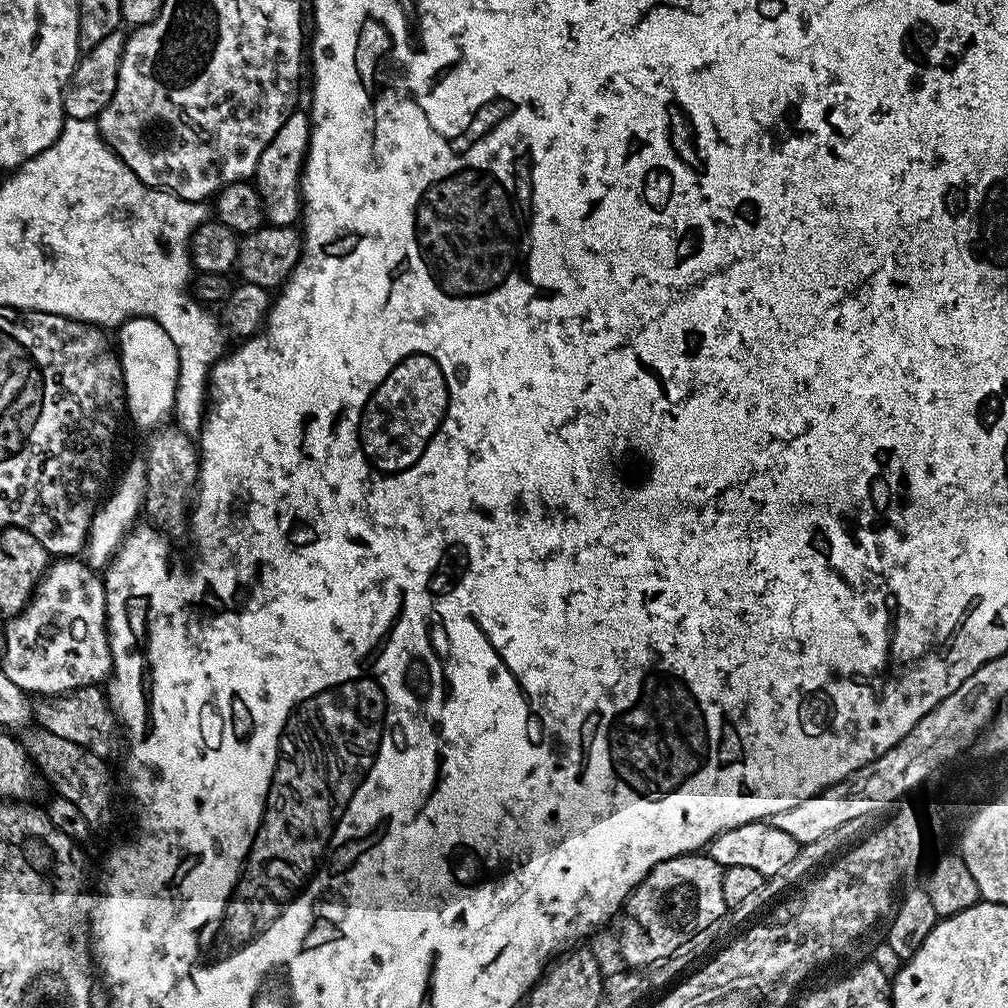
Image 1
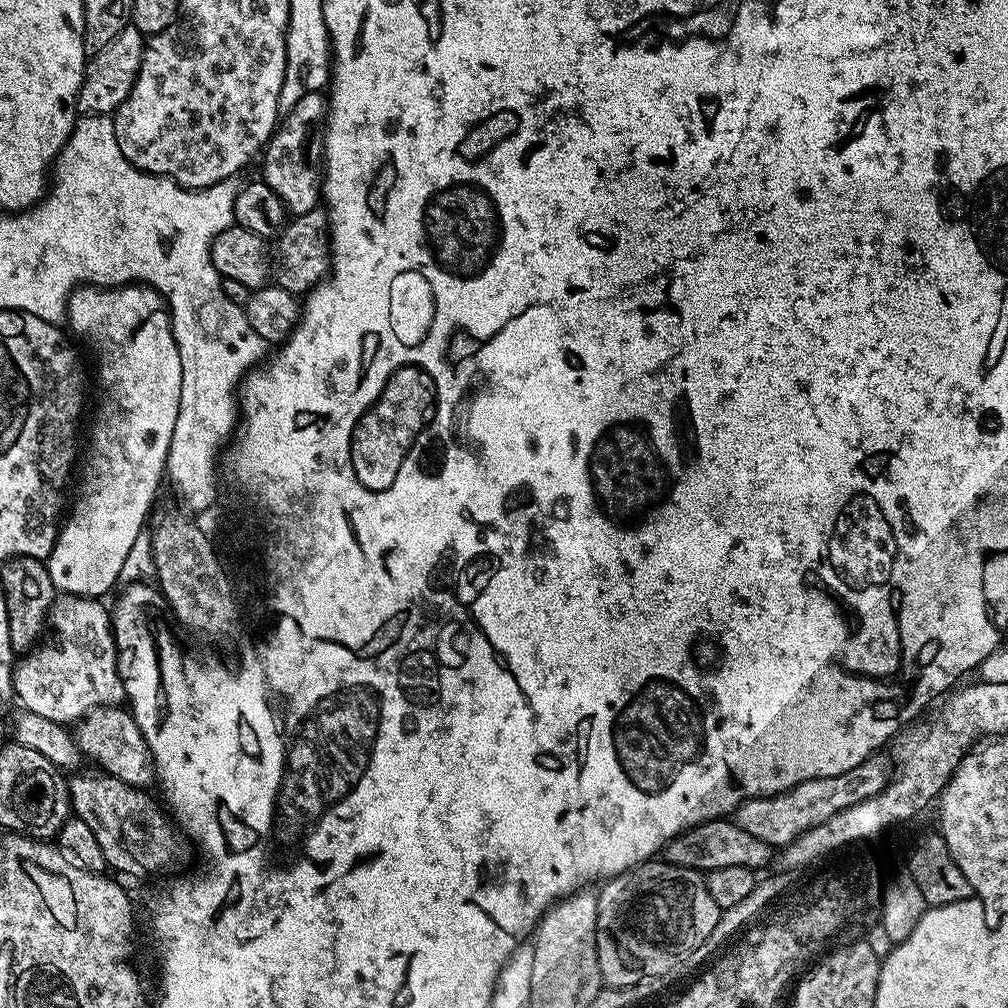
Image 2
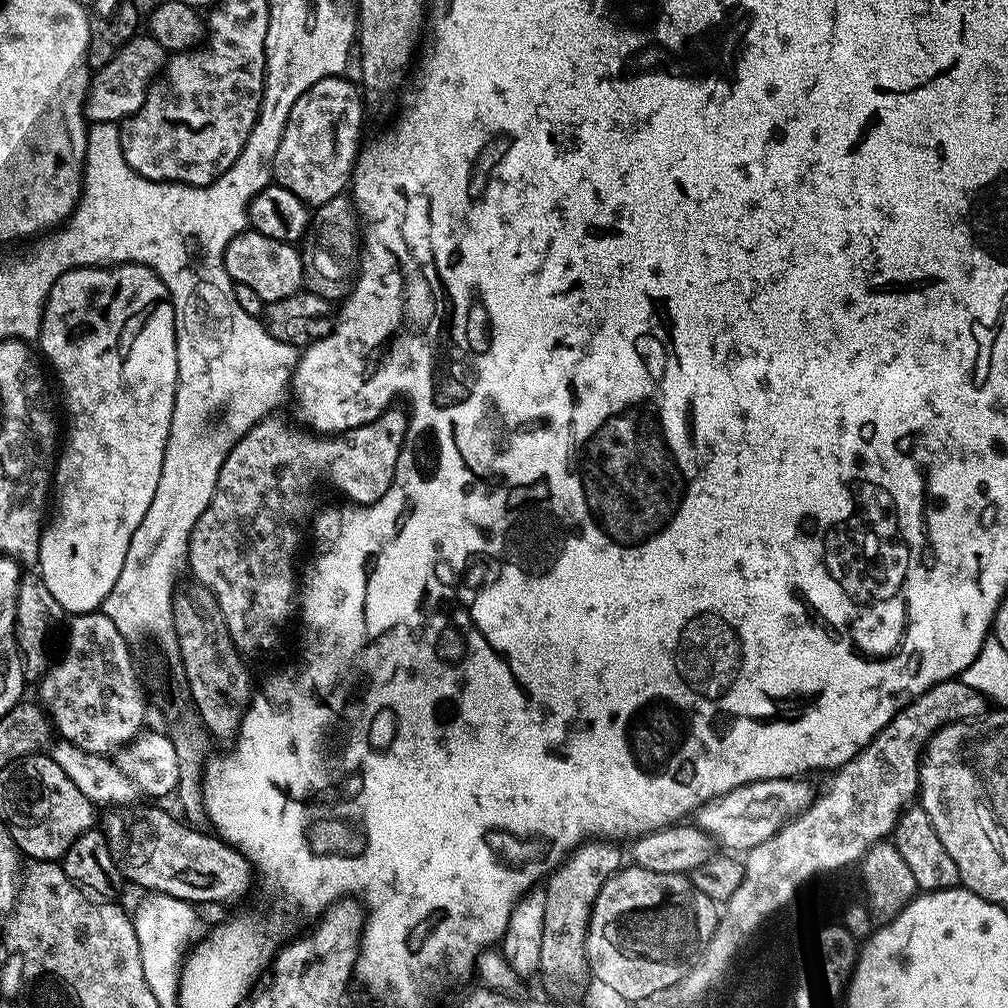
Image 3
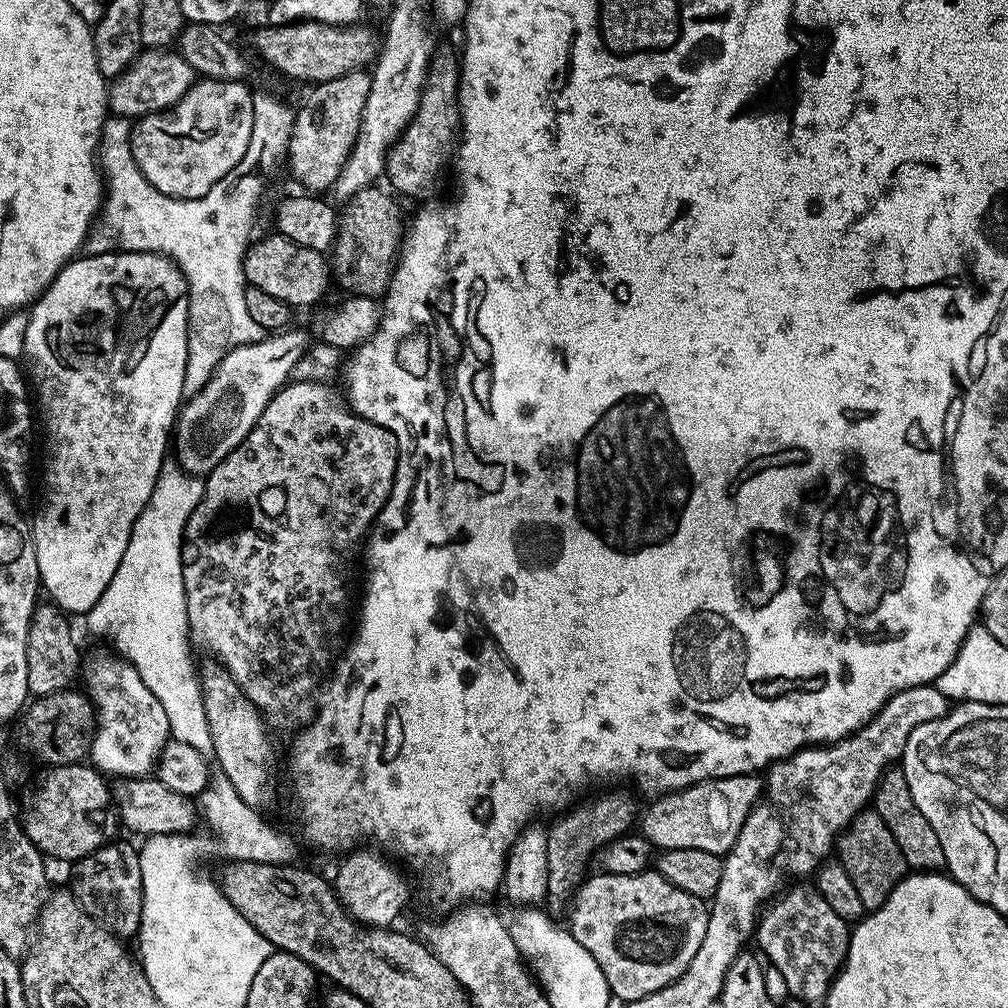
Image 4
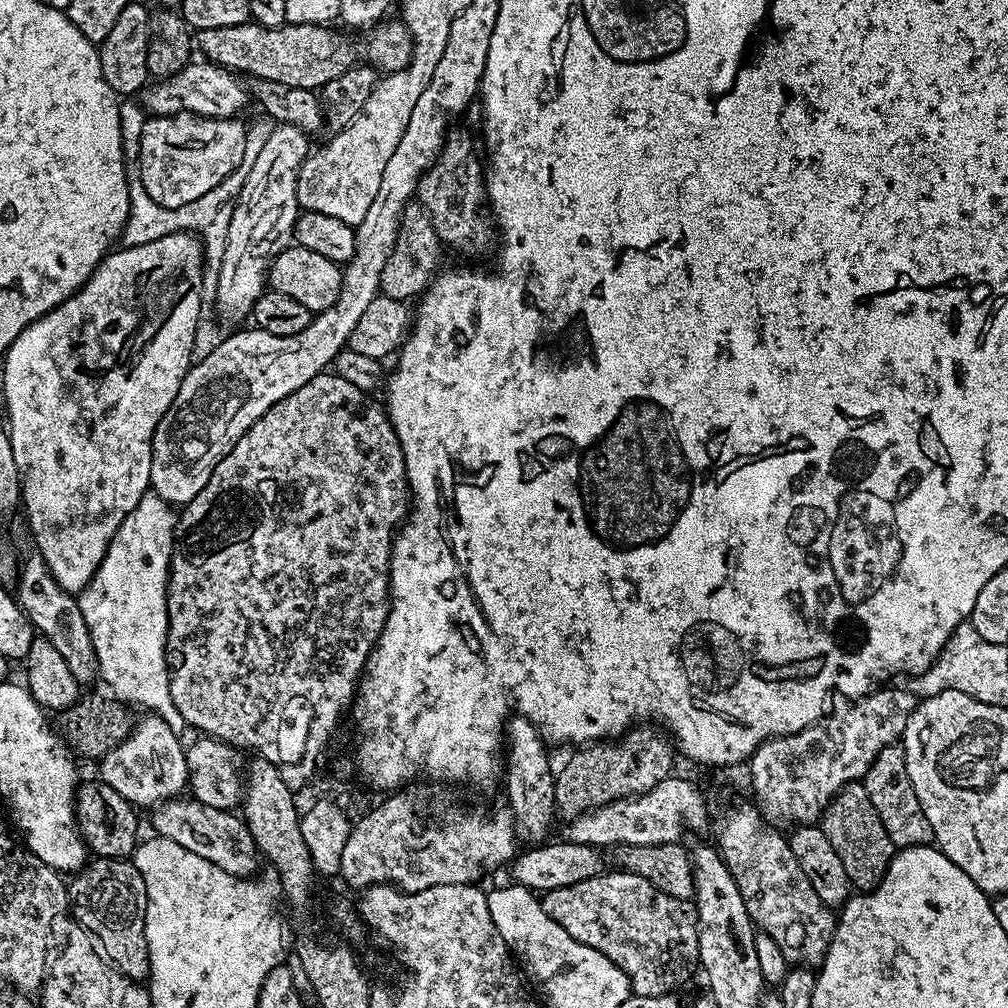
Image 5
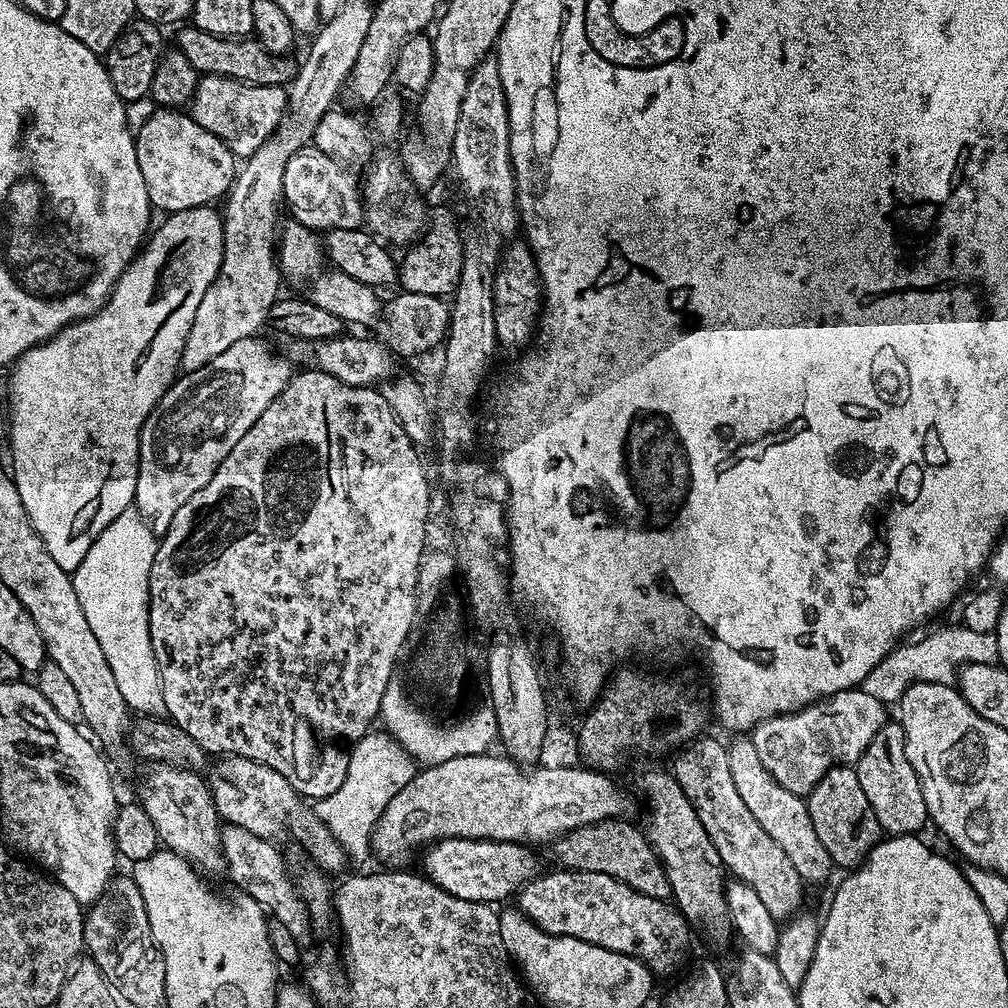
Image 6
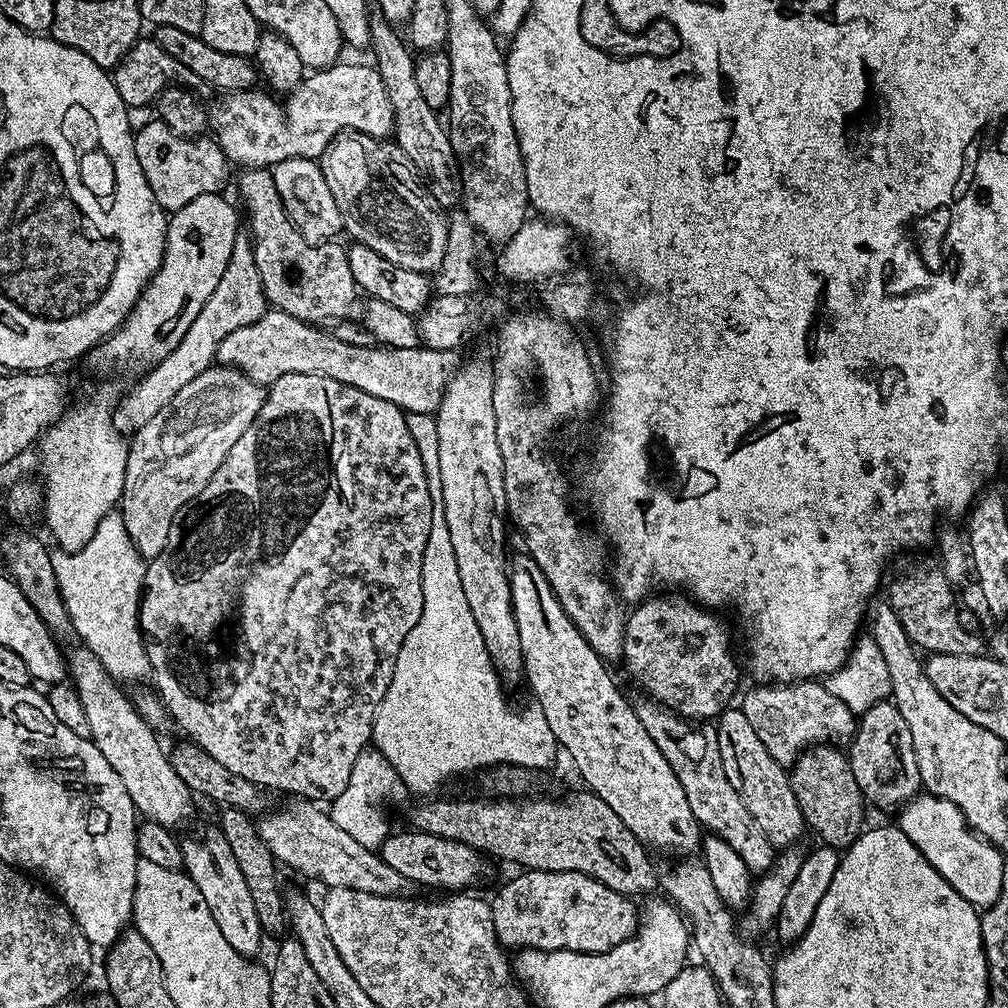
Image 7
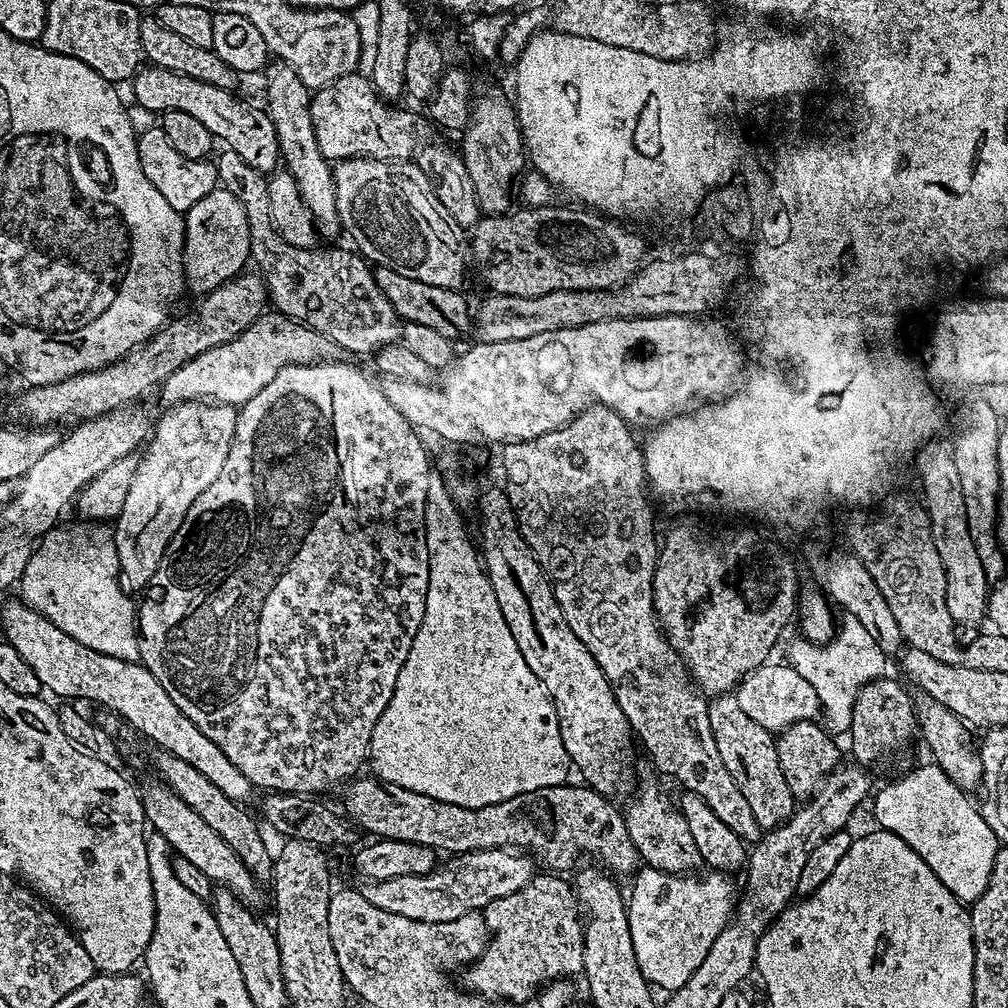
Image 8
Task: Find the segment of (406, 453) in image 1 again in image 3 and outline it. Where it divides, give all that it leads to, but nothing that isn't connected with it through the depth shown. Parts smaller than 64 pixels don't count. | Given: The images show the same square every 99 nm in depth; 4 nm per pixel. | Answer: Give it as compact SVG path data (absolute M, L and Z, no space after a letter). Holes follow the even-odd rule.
M389 410L381 414L376 420L368 424L361 424L358 428L353 428L347 432L339 434L317 434L311 430L305 430L303 427L295 428L292 424L287 424L280 417L280 414L272 414L267 418L260 420L249 432L247 432L237 444L230 450L226 462L222 462L222 470L218 474L218 482L206 510L194 522L192 533L188 539L188 551L186 553L187 567L192 567L191 579L202 587L208 588L218 602L222 610L222 618L230 630L230 638L234 642L236 651L245 658L256 656L259 652L272 652L280 644L280 639L284 636L284 627L288 624L288 619L293 619L294 613L298 608L298 568L296 572L296 548L295 544L299 542L300 536L296 533L295 524L307 517L313 511L311 492L315 490L316 484L329 484L332 488L337 488L344 495L345 501L353 504L373 504L382 498L390 490L392 480L396 477L396 469L400 467L400 454L404 450L404 435L408 429L408 417L402 411Z

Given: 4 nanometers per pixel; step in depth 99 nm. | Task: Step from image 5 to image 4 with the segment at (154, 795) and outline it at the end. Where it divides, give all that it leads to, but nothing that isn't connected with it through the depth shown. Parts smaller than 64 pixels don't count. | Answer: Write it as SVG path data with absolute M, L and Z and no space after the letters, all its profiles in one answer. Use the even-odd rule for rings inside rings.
M111 655L96 656L89 664L87 661L83 673L83 687L95 708L90 764L108 778L144 778L157 767L157 760L170 739L166 710L162 710L162 702L150 694L150 686L142 682L138 670L119 655Z

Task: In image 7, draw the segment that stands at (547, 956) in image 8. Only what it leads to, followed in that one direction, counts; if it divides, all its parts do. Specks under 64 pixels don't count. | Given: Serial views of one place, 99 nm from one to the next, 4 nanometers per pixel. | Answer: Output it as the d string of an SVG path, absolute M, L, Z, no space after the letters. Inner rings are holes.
M529 871L528 876L516 876L509 884L504 884L500 888L500 893L496 897L491 897L490 903L493 912L494 928L497 930L497 938L508 950L519 950L521 948L533 948L543 952L557 952L558 950L574 950L575 952L608 952L614 946L626 942L638 931L638 908L635 908L633 897L618 894L618 890L610 890L602 882L587 876L585 872L534 872Z

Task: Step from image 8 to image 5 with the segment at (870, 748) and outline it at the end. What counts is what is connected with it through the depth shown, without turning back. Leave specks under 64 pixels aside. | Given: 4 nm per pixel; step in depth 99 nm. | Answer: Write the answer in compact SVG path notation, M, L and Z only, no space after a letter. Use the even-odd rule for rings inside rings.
M903 743L888 744L874 758L870 770L862 781L866 794L870 798L870 806L882 818L882 826L886 826L886 834L890 834L890 842L898 850L913 848L923 844L931 845L936 835L930 826L930 818L926 818L926 810L922 810L922 802L918 802L918 794L914 794L914 786L910 782L910 774L906 774L906 754Z

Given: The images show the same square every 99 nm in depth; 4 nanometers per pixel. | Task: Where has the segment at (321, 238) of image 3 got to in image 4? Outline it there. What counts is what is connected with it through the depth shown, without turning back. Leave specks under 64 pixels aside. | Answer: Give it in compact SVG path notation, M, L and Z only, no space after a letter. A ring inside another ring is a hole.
M380 186L363 188L354 194L352 199L343 205L345 212L338 216L338 235L336 243L330 249L330 264L340 275L340 280L349 288L349 293L357 296L383 297L392 280L392 269L395 268L402 243L402 228L400 232L400 208L380 189Z

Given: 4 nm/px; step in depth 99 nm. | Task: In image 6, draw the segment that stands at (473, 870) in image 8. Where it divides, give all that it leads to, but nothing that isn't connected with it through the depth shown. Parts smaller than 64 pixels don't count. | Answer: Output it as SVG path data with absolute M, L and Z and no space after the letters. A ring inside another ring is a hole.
M225 756L217 761L216 769L215 764L211 769L210 787L214 806L225 825L242 826L250 830L250 834L258 834L258 838L271 841L275 841L276 836L284 836L289 832L308 851L308 856L312 859L309 861L315 867L333 874L343 866L344 860L346 861L343 846L317 818L305 797L296 792L291 782L278 774L278 770L270 770L270 766L262 762L241 756Z

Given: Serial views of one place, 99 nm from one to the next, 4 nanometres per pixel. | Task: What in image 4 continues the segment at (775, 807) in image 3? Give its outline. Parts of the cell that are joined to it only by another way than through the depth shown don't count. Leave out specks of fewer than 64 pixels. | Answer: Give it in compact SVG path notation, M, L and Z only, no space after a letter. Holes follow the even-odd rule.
M759 775L704 780L679 792L670 792L653 799L648 813L639 817L638 828L640 824L639 831L657 849L706 850L723 857L734 846L746 818L761 799L762 780Z

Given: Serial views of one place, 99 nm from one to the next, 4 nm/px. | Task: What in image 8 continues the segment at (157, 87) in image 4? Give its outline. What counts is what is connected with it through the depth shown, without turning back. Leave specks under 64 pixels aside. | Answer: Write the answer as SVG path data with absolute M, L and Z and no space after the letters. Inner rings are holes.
M364 74L343 76L335 84L319 89L312 98L312 122L324 157L329 162L348 160L351 156L411 161L429 143L429 121L423 115L415 116L404 108L387 108L383 103L387 104Z

